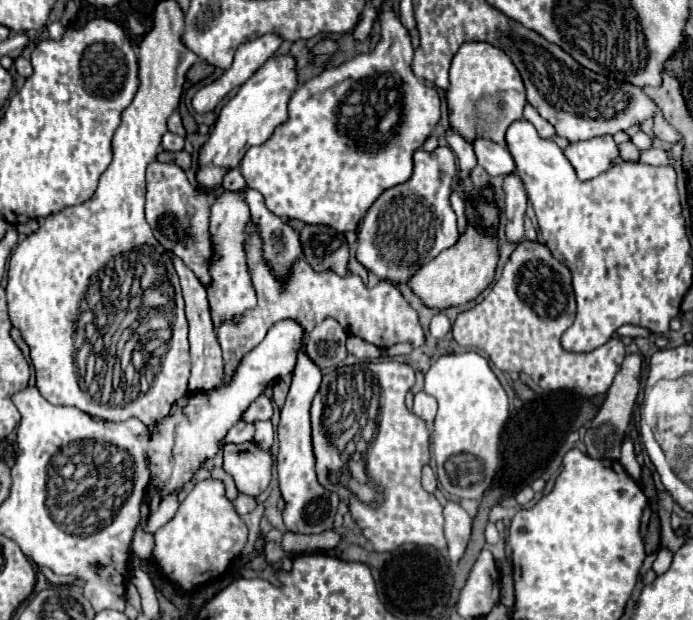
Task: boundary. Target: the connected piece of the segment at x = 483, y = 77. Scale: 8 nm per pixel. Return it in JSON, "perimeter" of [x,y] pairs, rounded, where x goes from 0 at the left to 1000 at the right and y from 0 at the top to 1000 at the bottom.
{"perimeter":[[[670,69],[652,95],[649,108],[649,140],[644,147],[644,173],[649,208],[667,218],[675,231],[687,224],[707,224],[713,231],[727,231],[730,208],[753,192],[753,176],[759,169],[759,147],[750,118],[742,102],[707,69]]]}

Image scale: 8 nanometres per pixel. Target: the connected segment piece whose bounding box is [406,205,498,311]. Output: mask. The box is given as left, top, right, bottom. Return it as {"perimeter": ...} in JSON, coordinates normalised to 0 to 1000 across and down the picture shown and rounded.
{"perimeter":[[[672,331],[675,344],[675,369],[658,392],[658,398],[649,398],[646,405],[638,405],[629,418],[620,424],[609,427],[592,450],[589,463],[600,479],[609,482],[615,495],[623,498],[646,498],[646,495],[661,495],[670,492],[681,482],[687,482],[713,450],[716,440],[716,424],[719,424],[719,389],[713,379],[690,379],[684,356],[687,356],[687,337],[681,331]]]}

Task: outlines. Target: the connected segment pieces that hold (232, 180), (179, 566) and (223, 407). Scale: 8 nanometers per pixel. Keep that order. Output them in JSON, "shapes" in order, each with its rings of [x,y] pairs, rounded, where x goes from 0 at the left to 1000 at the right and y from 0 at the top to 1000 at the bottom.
{"shapes":[[[[341,269],[332,273],[332,276],[323,282],[323,289],[320,289],[320,302],[329,305],[329,308],[349,308],[349,305],[355,302],[355,292],[352,292],[346,273],[341,273]]],[[[294,773],[260,811],[254,831],[234,847],[225,860],[222,902],[234,915],[237,927],[248,934],[260,950],[274,953],[303,934],[317,931],[329,911],[349,892],[358,866],[358,853],[338,821],[338,811],[326,802],[323,779],[315,773]]],[[[401,518],[387,531],[381,550],[346,582],[338,608],[332,608],[323,624],[260,644],[254,666],[242,676],[234,676],[219,692],[214,711],[214,740],[219,740],[219,779],[231,779],[231,785],[237,785],[237,802],[251,789],[263,789],[277,773],[289,747],[312,734],[317,708],[335,685],[346,679],[346,669],[358,650],[364,650],[364,644],[381,634],[381,627],[390,624],[398,611],[407,611],[424,598],[430,566],[439,560],[439,547],[442,531],[430,518]]]]}

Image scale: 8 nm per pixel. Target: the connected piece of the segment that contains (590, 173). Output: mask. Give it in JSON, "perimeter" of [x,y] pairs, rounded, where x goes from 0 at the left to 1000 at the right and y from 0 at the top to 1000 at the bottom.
{"perimeter":[[[880,218],[874,221],[857,221],[848,227],[837,227],[828,234],[820,234],[814,240],[814,250],[828,266],[837,292],[851,292],[880,269],[886,269],[886,260],[895,253],[892,234]]]}

